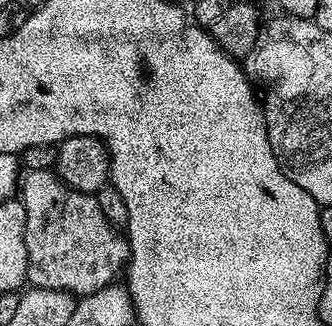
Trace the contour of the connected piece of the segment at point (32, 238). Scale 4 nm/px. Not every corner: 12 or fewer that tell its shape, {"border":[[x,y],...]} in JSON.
{"border":[[20,178],[31,287],[81,296],[130,261],[95,195]]}

